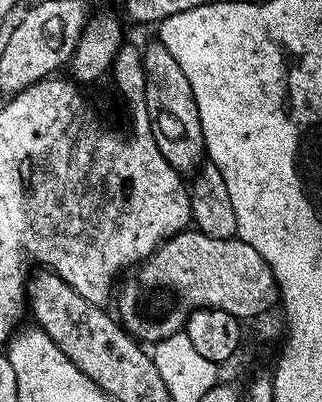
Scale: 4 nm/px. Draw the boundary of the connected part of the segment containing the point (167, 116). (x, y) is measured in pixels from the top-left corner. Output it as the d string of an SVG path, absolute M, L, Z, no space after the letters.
M152 41L141 51L143 57L143 80L145 81L145 109L149 113L149 125L161 157L173 165L180 173L191 173L204 162L205 148L201 133L201 117L197 113L197 101L181 65L173 58L173 53L165 45Z

